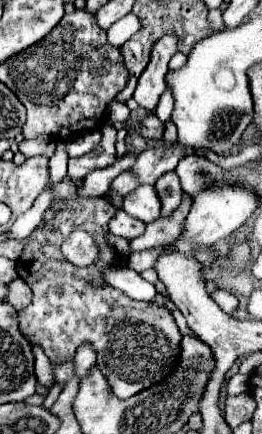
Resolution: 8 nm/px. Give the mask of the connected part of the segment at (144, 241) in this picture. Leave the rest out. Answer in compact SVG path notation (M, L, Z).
M184 194L182 204L178 206L178 210L176 210L172 216L168 216L168 218L158 218L158 220L146 224L144 234L140 234L140 236L136 236L134 240L130 240L130 252L140 252L176 240L176 238L180 236L180 232L182 232L184 218L188 216L188 210L190 210L190 204L192 204L190 200L192 200L192 198L190 198L188 194Z

